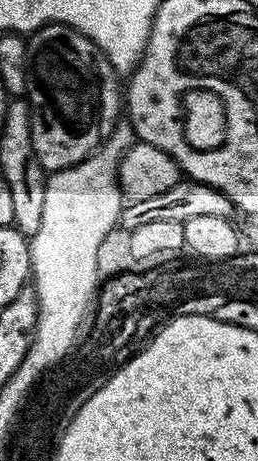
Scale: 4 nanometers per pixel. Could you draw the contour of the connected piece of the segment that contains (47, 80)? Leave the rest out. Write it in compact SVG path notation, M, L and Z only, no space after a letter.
M43 25L32 33L27 44L27 100L29 112L33 115L31 143L35 147L35 155L46 171L69 169L80 161L86 161L113 134L119 121L117 112L123 109L123 93L117 90L118 74L101 48L70 25Z

